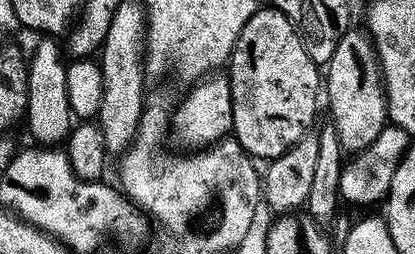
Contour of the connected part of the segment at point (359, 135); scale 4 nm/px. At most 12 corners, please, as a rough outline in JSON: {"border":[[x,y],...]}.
{"border":[[348,29],[324,67],[324,103],[343,152],[388,126],[382,66]]}

